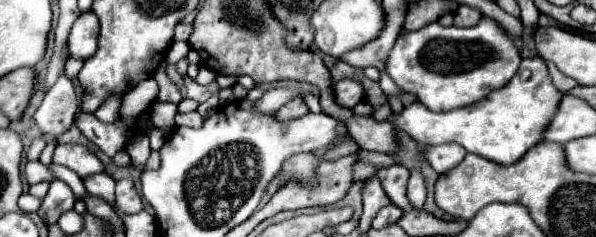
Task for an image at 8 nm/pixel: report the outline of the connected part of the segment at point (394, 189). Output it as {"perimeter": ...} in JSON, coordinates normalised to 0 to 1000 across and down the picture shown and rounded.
{"perimeter":[[[664,692],[664,700],[641,709],[634,726],[634,751],[638,751],[638,776],[648,802],[651,835],[658,844],[658,861],[671,869],[678,895],[688,895],[691,861],[688,861],[688,844],[681,827],[681,776],[685,776],[688,726],[678,700]]]}

